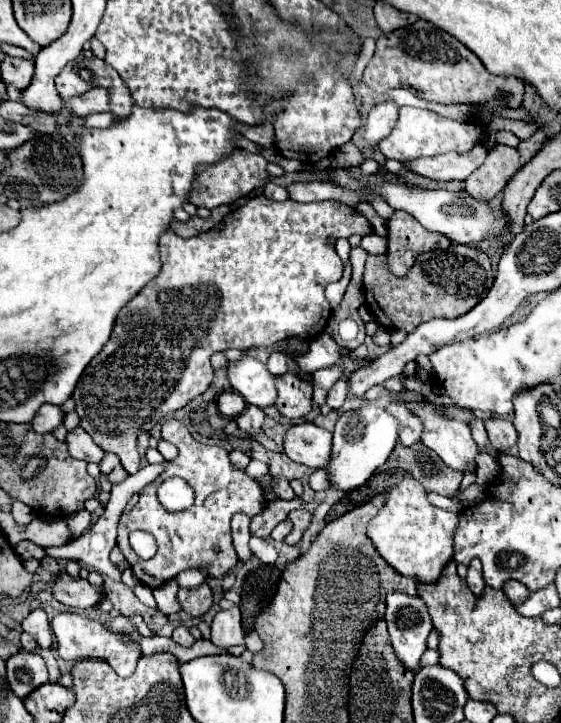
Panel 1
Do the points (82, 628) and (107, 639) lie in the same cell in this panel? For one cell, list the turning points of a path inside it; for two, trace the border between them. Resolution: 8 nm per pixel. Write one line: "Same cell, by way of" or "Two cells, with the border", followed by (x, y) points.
Same cell, by way of (100, 639)

